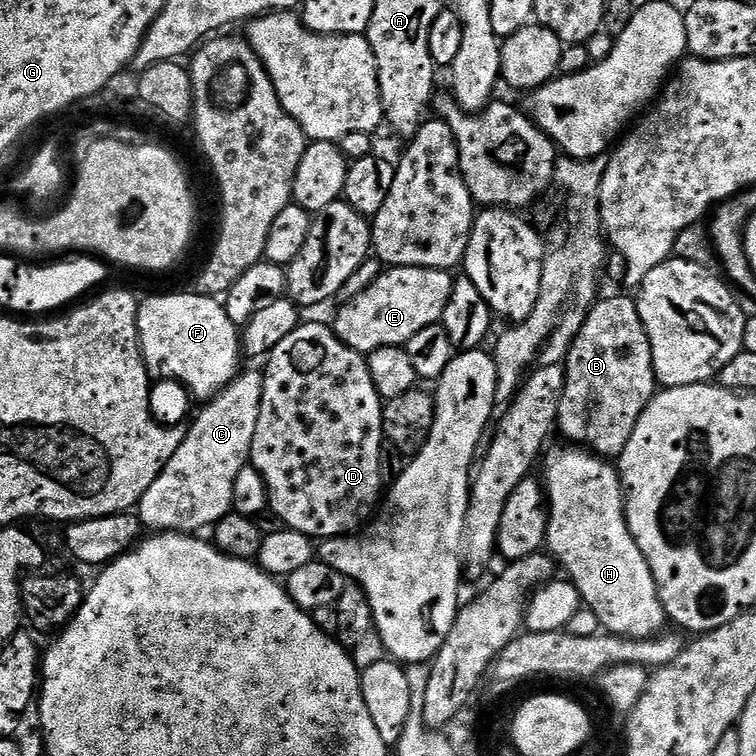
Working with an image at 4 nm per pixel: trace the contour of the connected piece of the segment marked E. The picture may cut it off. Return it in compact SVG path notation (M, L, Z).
M389 267L368 289L362 291L352 301L335 309L335 334L343 344L361 354L367 354L379 348L406 346L410 342L410 338L414 338L414 334L418 334L418 330L426 330L426 326L434 326L443 321L446 302L450 302L453 279L453 273L446 268Z

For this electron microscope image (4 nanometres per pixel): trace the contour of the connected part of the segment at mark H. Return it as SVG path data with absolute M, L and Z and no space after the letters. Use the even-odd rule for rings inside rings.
M564 447L568 448L549 451L542 460L542 483L548 497L547 551L568 571L567 579L579 590L586 607L598 614L605 633L631 640L661 635L666 628L664 607L654 574L630 534L617 465L583 447Z

